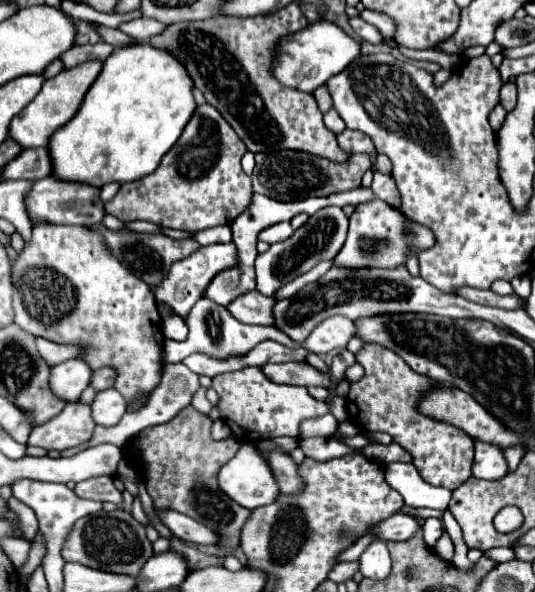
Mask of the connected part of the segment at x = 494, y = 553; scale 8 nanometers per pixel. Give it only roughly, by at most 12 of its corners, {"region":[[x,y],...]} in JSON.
{"region":[[498,547],[486,551],[485,556],[497,563],[514,559],[510,547]]}

